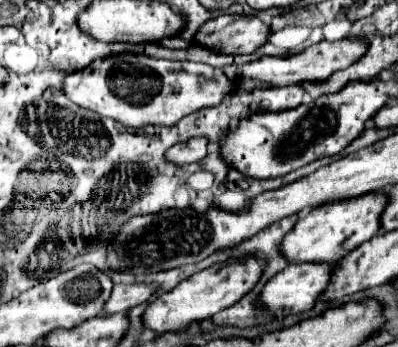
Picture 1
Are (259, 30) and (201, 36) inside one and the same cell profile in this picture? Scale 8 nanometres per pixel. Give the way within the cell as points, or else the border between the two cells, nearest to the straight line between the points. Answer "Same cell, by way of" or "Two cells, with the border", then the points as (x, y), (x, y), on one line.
Same cell, by way of (240, 26), (214, 38)

